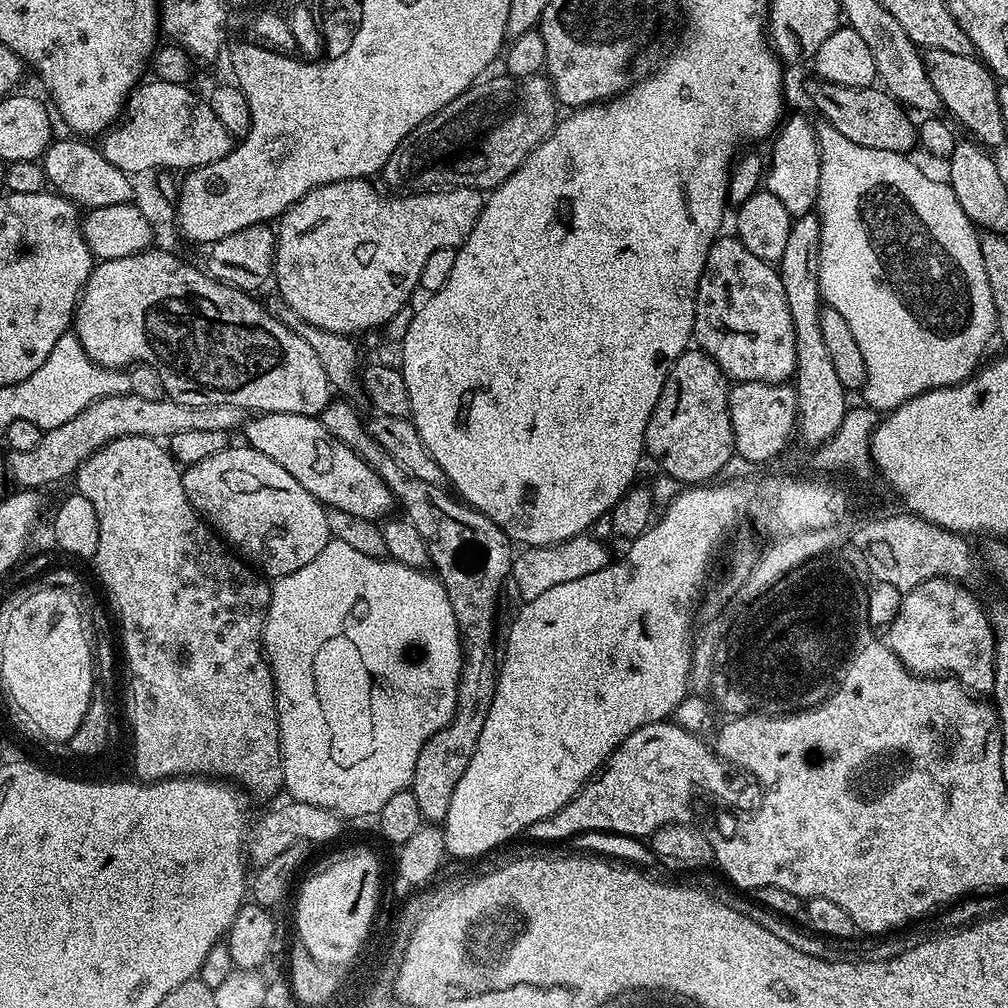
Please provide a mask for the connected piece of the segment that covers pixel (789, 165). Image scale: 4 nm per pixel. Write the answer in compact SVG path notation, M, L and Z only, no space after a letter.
M790 116L781 123L771 141L772 161L769 159L766 164L766 190L774 194L774 198L778 198L778 202L782 202L782 206L786 206L786 210L795 218L807 216L815 209L820 173L820 143L816 140L814 124L804 116Z

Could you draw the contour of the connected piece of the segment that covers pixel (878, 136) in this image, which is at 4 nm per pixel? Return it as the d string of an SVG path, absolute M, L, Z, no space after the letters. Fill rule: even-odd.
M812 78L812 81L808 84L808 96L812 99L812 104L814 107L820 111L820 120L827 122L834 130L838 130L838 134L842 134L842 138L850 138L850 142L854 142L858 146L866 146L867 148L873 148L874 150L886 150L887 152L903 152L905 154L911 153L911 148L914 149L918 144L918 128L914 123L912 124L912 120L909 113L906 111L903 104L900 103L899 100L893 98L893 96L888 93L883 87L873 86L870 88L851 88L850 86L838 86L837 84L831 84L830 82L826 82L825 80L821 80L819 78Z

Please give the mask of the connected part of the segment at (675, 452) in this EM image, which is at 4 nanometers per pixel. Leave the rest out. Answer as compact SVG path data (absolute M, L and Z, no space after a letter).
M689 347L687 352L676 359L674 366L670 366L670 374L666 374L666 386L662 386L662 394L658 394L658 406L654 406L654 414L650 414L644 435L645 453L656 459L661 473L684 486L704 486L719 477L720 471L736 451L728 409L729 387L730 381L718 362L700 351L699 347Z

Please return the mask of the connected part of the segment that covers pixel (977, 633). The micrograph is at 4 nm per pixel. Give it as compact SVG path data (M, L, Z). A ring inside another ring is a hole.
M941 576L933 580L924 580L918 586L914 586L909 592L903 593L900 597L900 609L897 610L895 618L893 618L891 624L886 628L886 633L888 633L888 636L886 635L886 643L888 649L906 665L910 672L916 673L917 676L938 676L941 678L949 676L959 680L973 694L988 694L991 693L994 686L994 646L996 645L996 639L988 621L985 605L983 603L980 605L976 601L975 594L968 591L972 590L969 590L965 585L955 580L947 580Z

